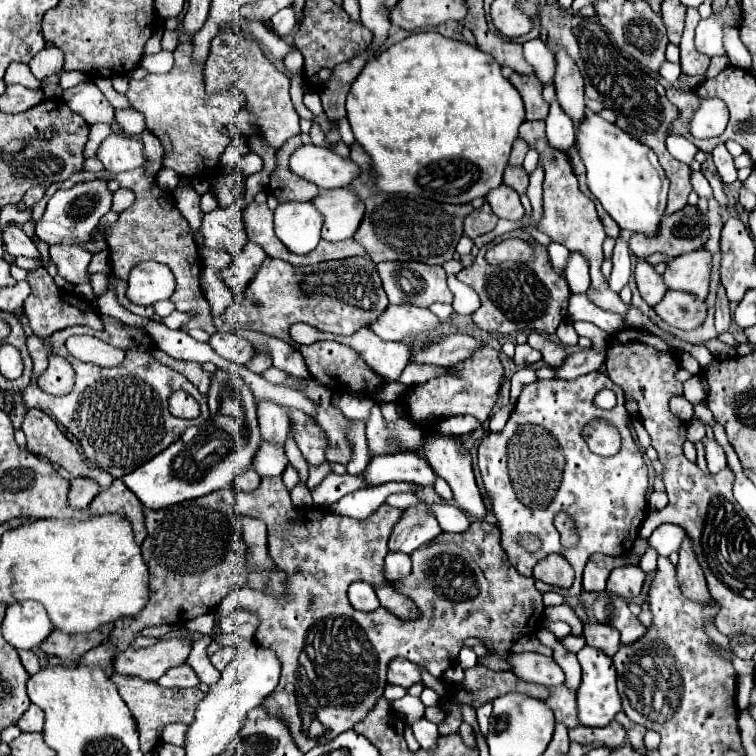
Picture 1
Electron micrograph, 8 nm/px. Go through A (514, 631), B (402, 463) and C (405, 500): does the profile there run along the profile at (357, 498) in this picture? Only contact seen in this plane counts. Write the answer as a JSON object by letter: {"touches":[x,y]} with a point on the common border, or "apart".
{"A":{"touches":[354,517]},"B":{"touches":[382,483]},"C":{"touches":[389,495]}}

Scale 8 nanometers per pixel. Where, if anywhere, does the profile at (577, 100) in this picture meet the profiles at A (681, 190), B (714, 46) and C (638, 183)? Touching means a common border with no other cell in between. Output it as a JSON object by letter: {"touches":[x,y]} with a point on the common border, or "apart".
{"A":{"touches":[576,64]},"B":"apart","C":{"touches":[582,117]}}

